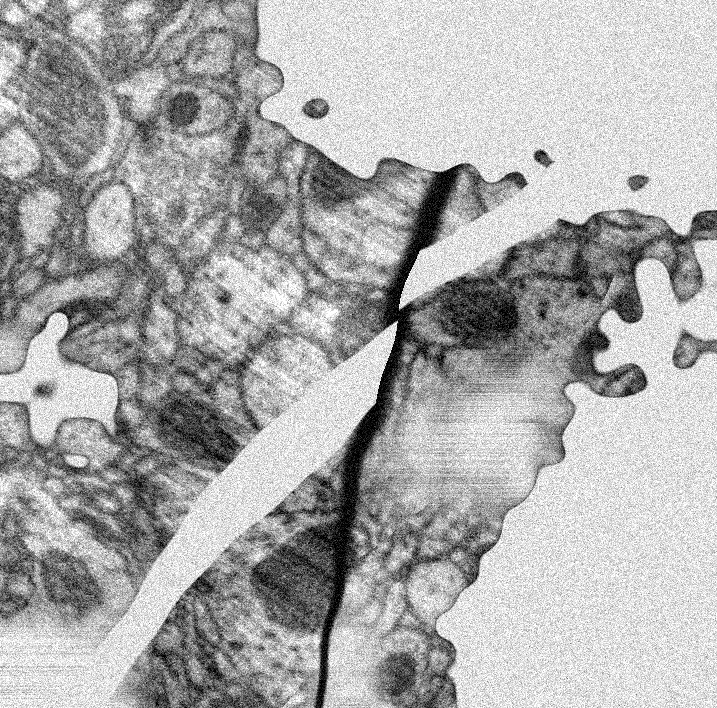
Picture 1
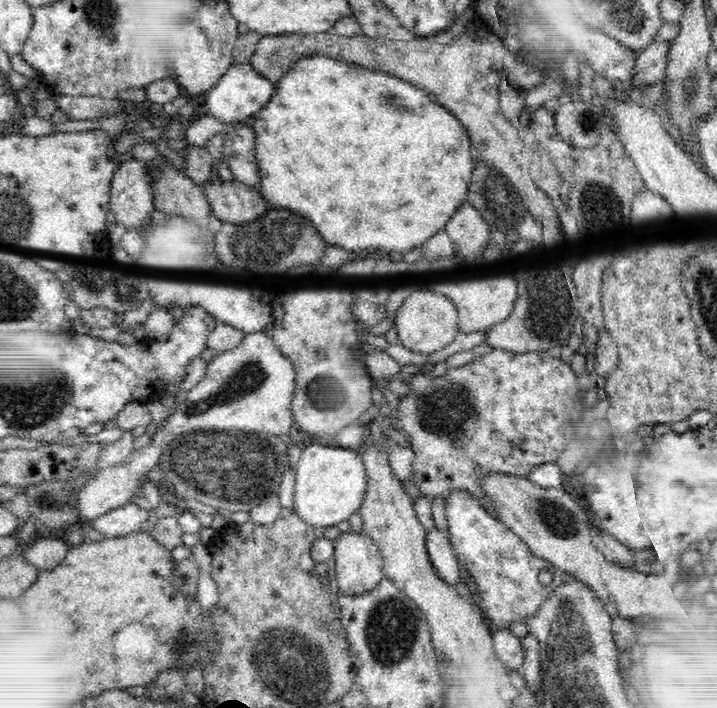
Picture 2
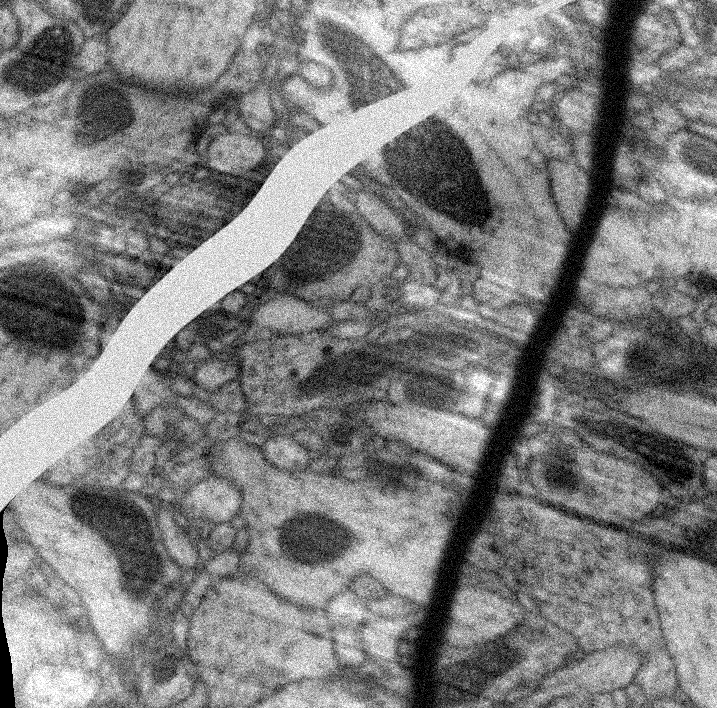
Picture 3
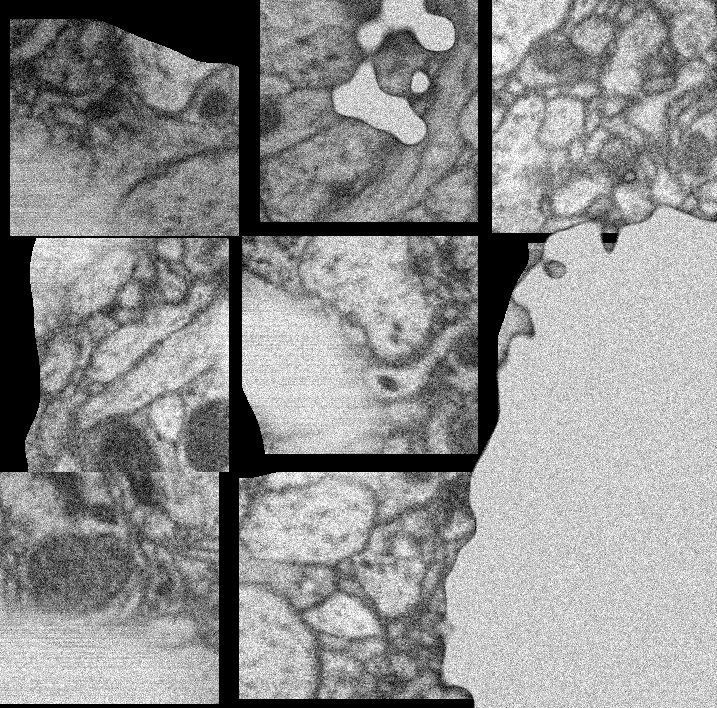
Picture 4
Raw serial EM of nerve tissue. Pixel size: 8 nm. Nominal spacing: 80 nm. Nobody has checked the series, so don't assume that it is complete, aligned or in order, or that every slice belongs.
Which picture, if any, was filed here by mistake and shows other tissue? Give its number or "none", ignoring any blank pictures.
3

